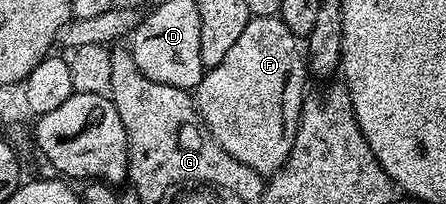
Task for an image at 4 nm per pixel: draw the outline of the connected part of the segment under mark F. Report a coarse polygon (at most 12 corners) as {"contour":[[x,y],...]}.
{"contour":[[253,17],[192,96],[211,135],[273,175],[292,151],[308,61]]}

